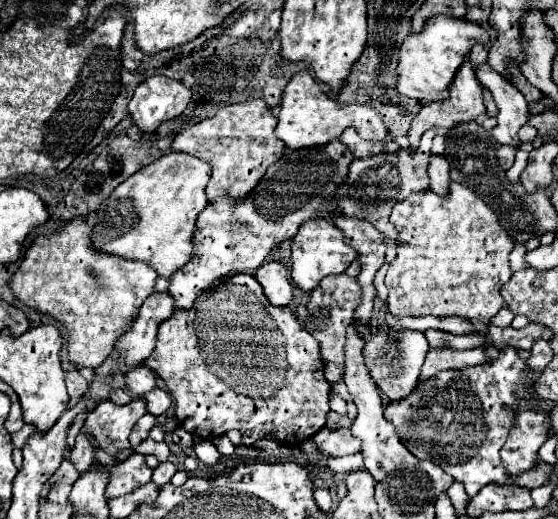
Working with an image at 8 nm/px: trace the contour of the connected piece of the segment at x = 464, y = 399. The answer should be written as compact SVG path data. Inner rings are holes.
M502 346L498 358L486 364L442 370L420 382L406 398L388 402L384 416L394 424L400 440L406 440L406 448L416 458L440 464L446 474L466 486L468 496L476 496L490 482L506 484L514 478L506 474L498 450L504 446L506 436L510 434L508 430L514 424L514 402L524 398L532 408L538 406L532 398L530 374L532 370L520 360L516 348ZM472 378L474 388L470 388Z

